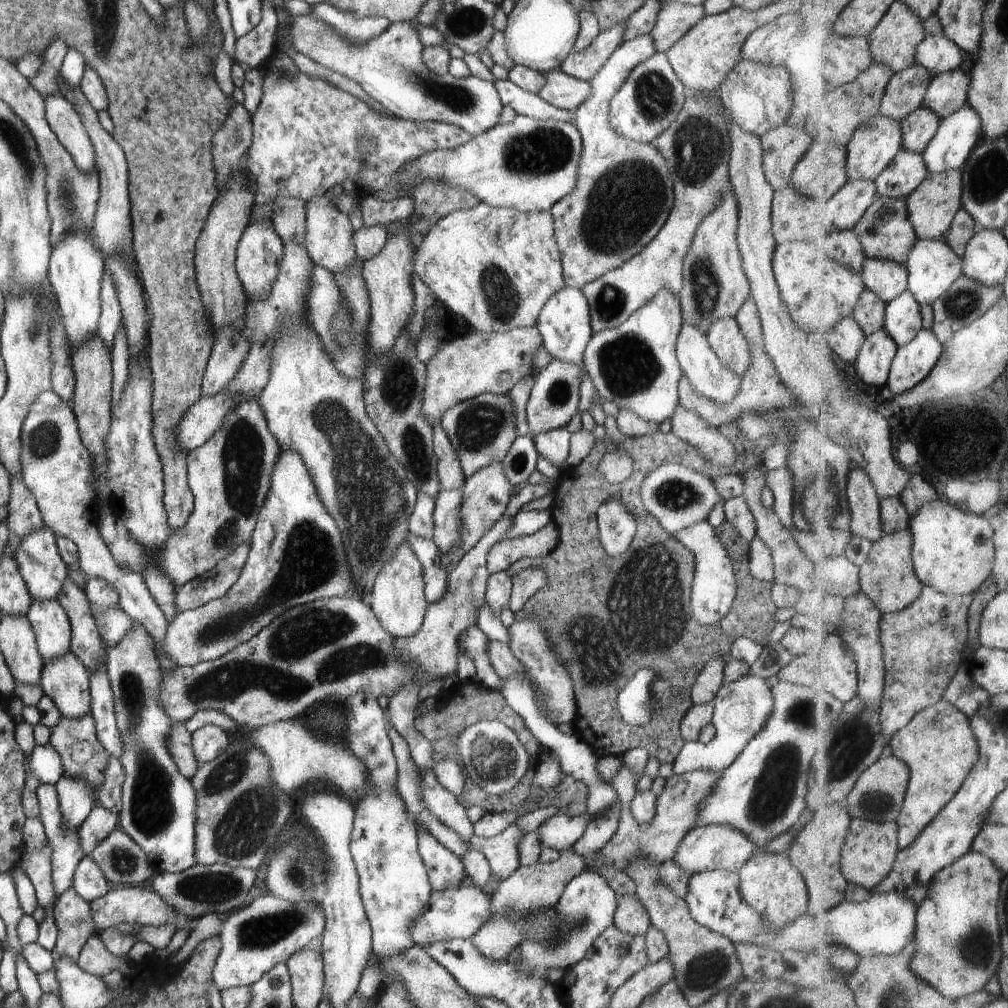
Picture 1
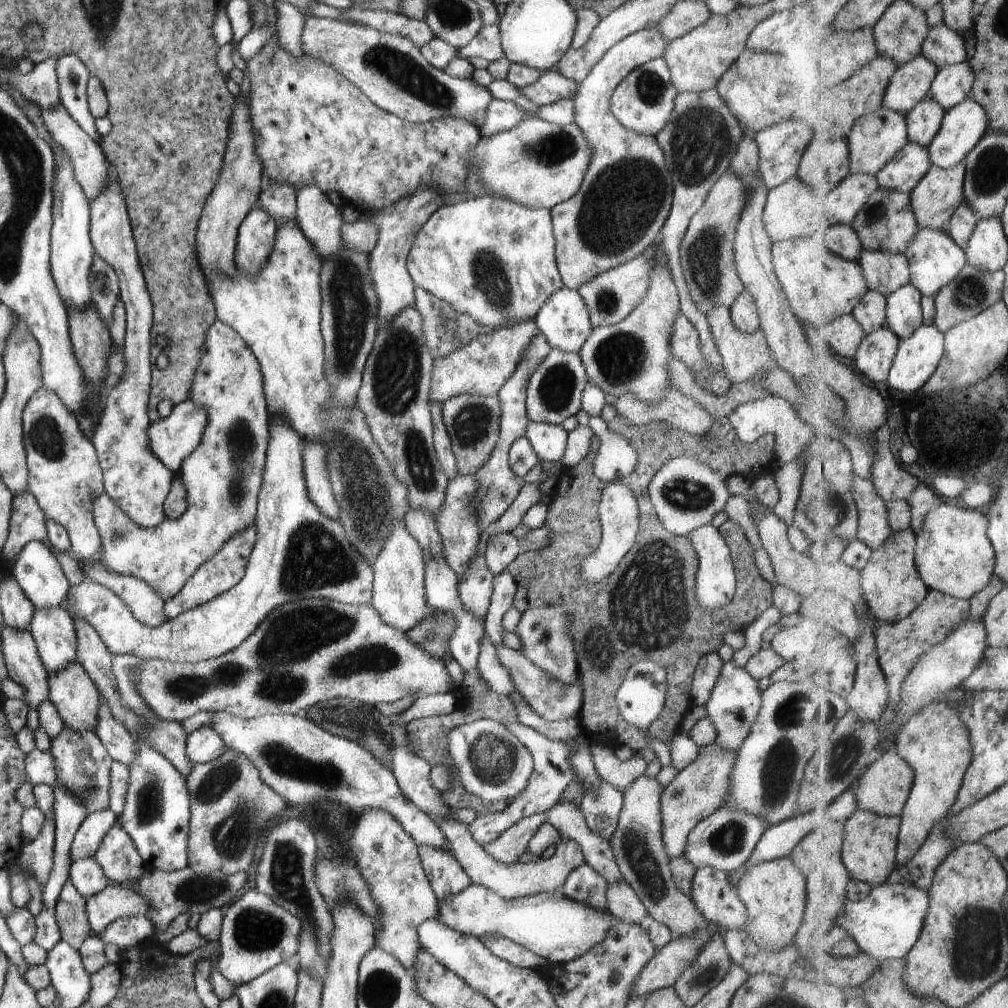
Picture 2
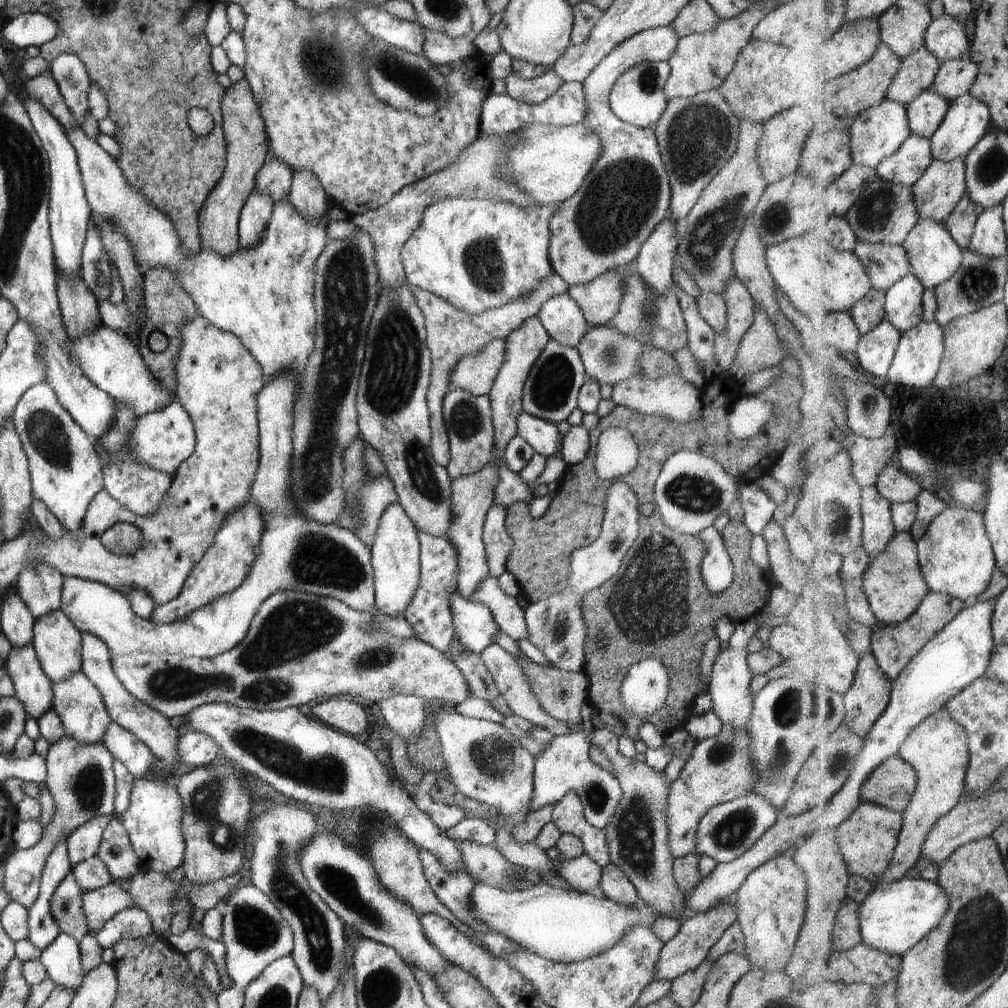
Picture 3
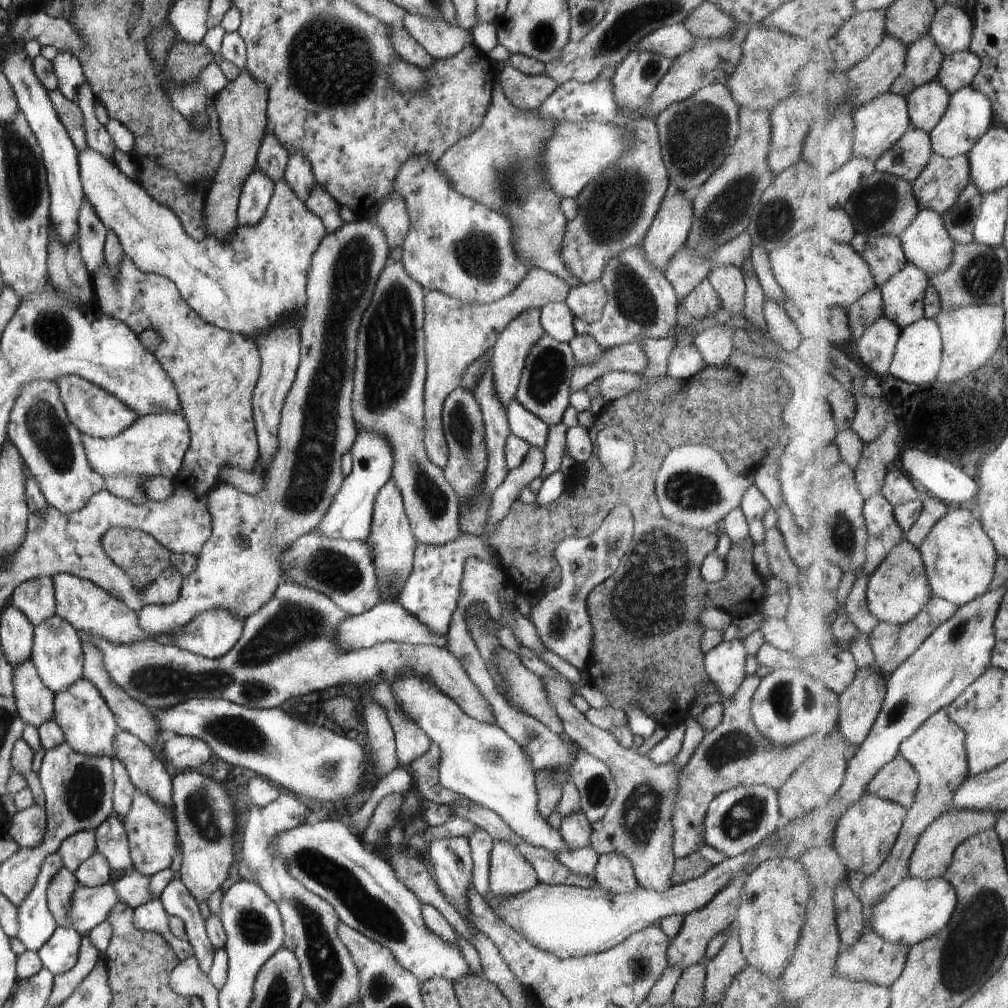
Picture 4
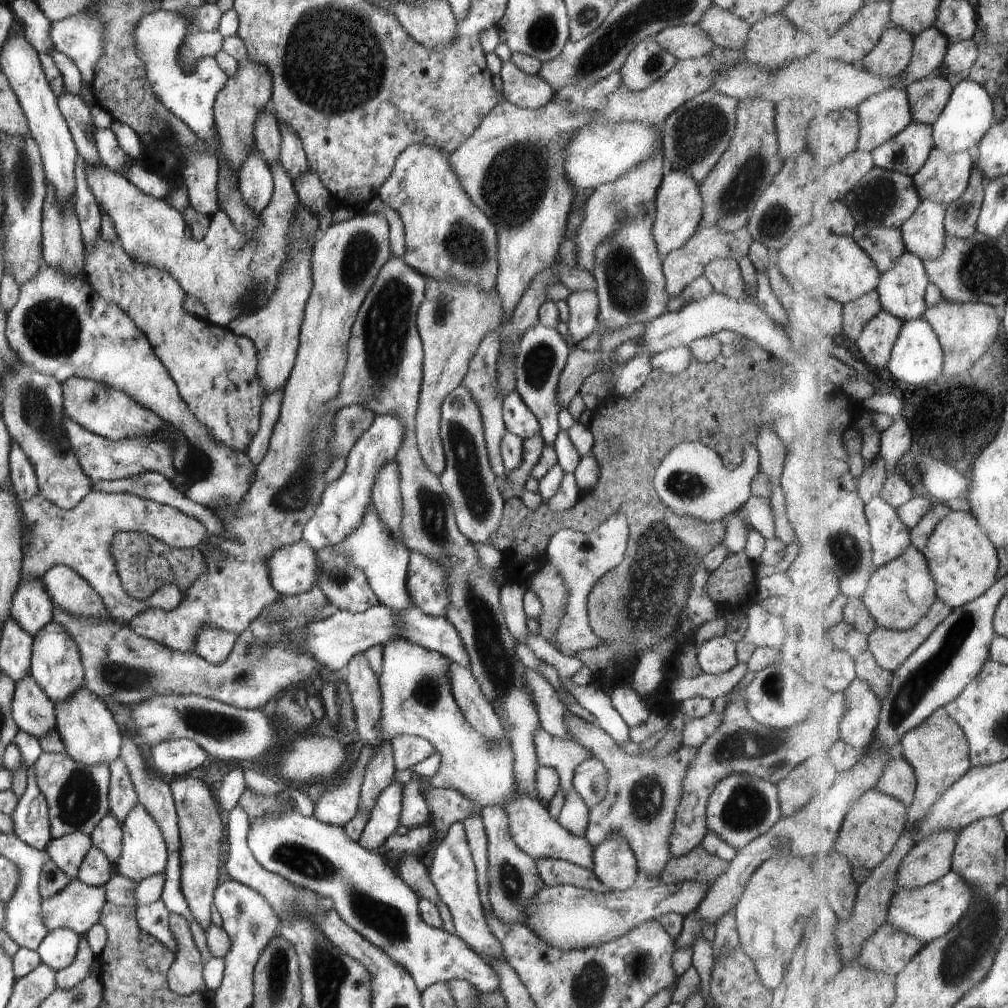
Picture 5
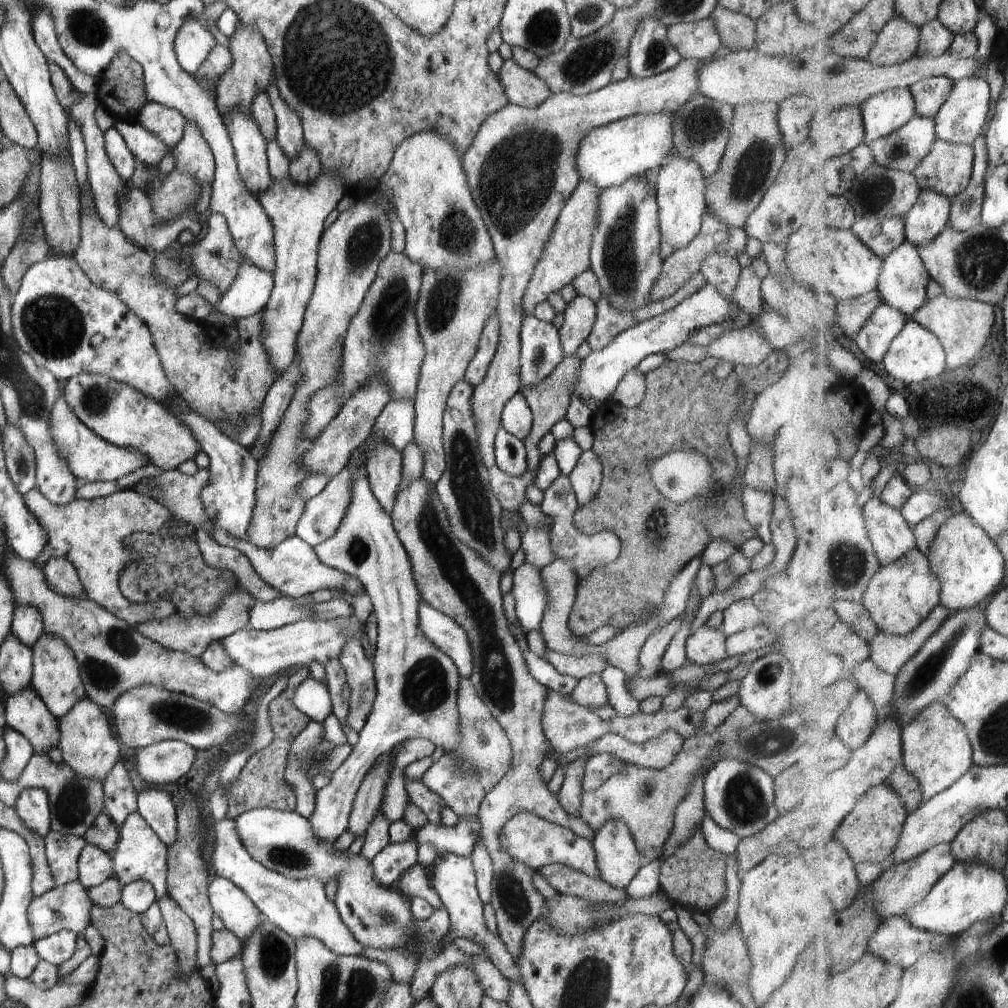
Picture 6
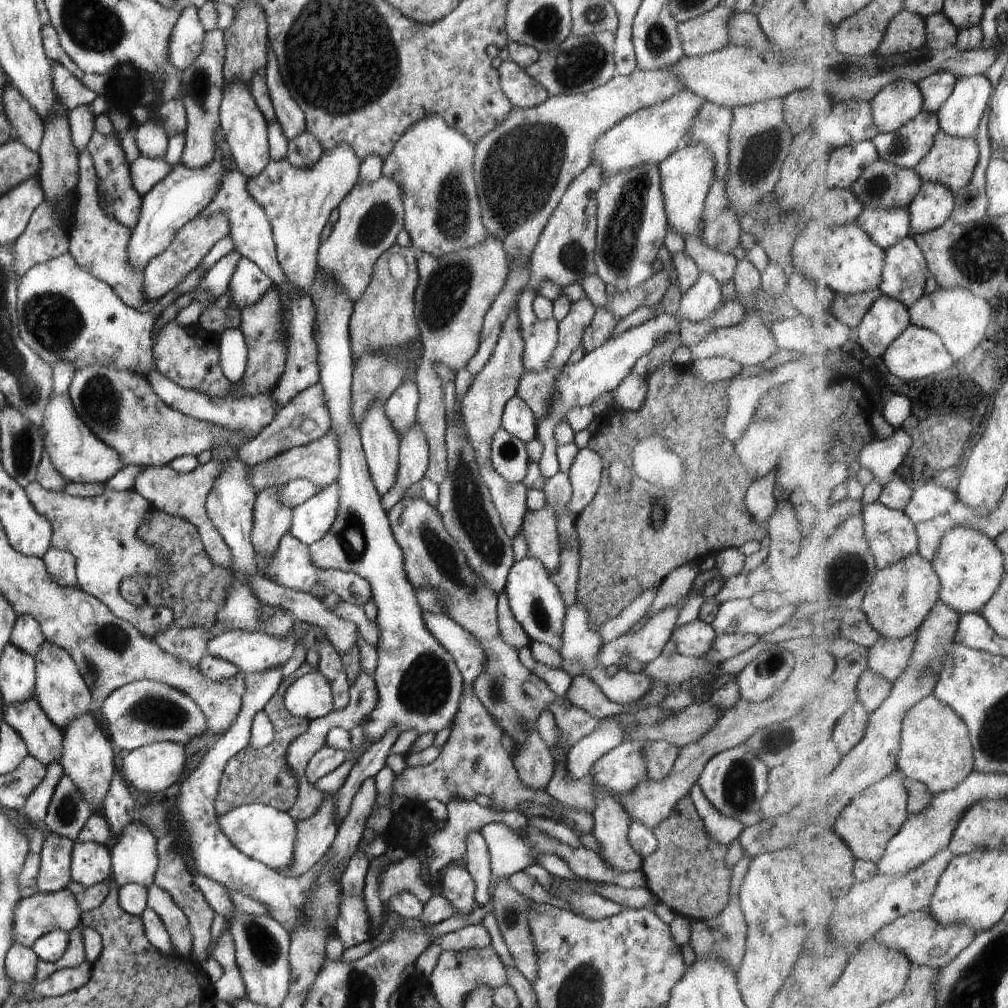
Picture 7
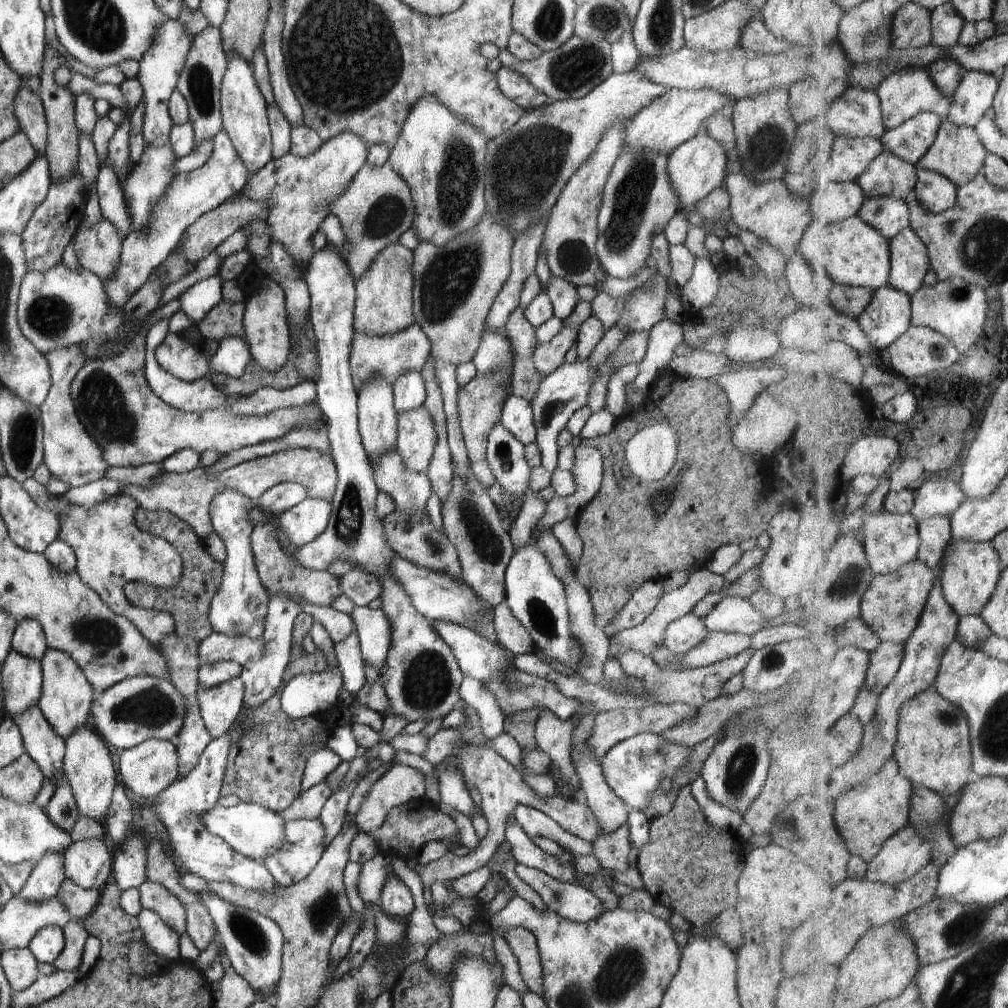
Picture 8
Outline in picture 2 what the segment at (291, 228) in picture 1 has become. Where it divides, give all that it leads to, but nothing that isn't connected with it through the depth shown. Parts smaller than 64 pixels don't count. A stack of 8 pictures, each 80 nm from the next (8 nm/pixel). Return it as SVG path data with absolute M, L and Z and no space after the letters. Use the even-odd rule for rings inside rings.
M264 181L259 194L258 206L262 207L278 227L297 222L297 200L295 187L288 183Z

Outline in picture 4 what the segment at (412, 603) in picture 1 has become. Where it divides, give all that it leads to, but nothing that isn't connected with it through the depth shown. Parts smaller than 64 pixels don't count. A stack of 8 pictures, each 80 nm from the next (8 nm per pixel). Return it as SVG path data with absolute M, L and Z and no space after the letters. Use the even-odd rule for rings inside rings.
M392 478L376 493L369 542L373 545L373 567L380 600L382 603L397 603L397 598L413 569L417 538L406 516L401 494Z

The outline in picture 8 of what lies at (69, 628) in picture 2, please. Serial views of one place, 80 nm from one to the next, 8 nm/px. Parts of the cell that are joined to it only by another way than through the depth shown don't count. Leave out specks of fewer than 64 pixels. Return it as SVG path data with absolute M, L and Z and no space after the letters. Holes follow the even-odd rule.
M48 647L39 663L42 669L42 684L38 708L54 732L66 740L78 727L84 726L91 716L92 685L74 659L64 651Z

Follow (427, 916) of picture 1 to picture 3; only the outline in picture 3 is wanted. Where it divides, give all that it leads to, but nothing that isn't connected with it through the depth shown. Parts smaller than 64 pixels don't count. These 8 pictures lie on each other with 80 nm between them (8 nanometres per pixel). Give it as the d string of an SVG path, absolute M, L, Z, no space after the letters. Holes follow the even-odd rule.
M478 882L472 889L470 903L469 908L473 909L471 912L473 918L481 923L483 922L492 931L507 936L512 942L520 947L525 947L528 951L540 955L542 958L561 963L581 961L611 949L628 929L640 925L639 922L642 918L646 918L652 924L659 917L659 913L640 899L630 907L620 906L606 897L596 898L589 893L579 893L572 889L559 889L546 883L530 889L527 888L525 891L510 891L508 893Z

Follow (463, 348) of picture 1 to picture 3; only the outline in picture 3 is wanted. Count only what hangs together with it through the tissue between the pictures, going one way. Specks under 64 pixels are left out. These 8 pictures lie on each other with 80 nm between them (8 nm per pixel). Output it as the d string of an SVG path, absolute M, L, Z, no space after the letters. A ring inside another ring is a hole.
M504 339L490 341L477 353L460 359L449 376L451 390L460 389L474 397L491 393L505 358Z

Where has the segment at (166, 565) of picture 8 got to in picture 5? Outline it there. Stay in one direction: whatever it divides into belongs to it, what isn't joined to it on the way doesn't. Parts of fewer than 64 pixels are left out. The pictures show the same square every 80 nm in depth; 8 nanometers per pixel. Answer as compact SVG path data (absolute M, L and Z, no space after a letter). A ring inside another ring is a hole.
M89 492L73 509L61 509L39 493L30 500L20 502L23 518L27 523L27 544L21 551L22 579L41 579L56 565L70 567L78 576L98 593L110 614L121 621L129 622L146 609L164 609L166 612L176 608L181 590L170 583L160 585L149 597L135 599L122 586L113 559L112 542L124 532L147 533L176 549L193 549L201 546L207 530L204 524L182 511L157 502L137 497L130 493Z

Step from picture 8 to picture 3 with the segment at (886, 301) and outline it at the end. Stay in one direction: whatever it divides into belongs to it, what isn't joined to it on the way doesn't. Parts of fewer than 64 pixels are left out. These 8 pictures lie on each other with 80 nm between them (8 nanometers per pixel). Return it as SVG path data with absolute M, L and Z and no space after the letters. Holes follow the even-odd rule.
M886 318L876 330L862 337L853 359L866 372L888 378L902 337L903 332Z

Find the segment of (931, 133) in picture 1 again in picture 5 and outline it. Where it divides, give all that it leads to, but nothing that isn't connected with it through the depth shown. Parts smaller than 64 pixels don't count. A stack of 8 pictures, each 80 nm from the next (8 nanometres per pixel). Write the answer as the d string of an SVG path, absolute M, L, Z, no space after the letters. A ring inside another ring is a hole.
M942 74L910 85L908 91L915 121L934 126L950 104L954 89L955 82Z

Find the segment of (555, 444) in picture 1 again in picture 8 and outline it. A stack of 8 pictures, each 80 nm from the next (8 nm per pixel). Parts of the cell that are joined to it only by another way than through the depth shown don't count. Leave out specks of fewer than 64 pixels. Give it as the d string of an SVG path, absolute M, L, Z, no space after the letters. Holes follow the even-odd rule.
M510 395L503 404L500 423L524 446L535 442L537 432L533 423L533 412L526 399Z

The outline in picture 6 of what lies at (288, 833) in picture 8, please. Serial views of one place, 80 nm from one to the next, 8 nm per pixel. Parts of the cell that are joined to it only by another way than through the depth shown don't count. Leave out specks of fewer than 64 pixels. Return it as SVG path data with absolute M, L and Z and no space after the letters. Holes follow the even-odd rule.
M357 450L351 455L351 501L346 518L332 535L332 538L313 547L317 557L330 568L353 575L365 588L373 602L373 610L377 618L378 647L373 660L377 695L373 702L371 715L359 734L358 742L353 745L344 762L326 775L329 782L316 791L315 809L308 820L315 833L323 841L336 841L347 829L350 813L353 809L359 786L364 775L373 763L381 756L388 755L394 745L404 739L428 739L435 746L442 746L446 753L453 753L461 741L459 729L459 712L457 709L458 687L461 676L453 660L438 650L419 630L418 607L421 596L413 578L413 568L404 545L394 530L391 516L386 514L370 490L369 480L357 462Z

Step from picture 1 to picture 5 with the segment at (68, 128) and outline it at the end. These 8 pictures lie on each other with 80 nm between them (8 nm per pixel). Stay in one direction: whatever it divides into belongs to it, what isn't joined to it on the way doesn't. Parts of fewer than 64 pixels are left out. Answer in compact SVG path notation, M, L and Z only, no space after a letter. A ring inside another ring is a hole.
M279 160L269 167L273 176L273 195L259 218L257 229L251 233L241 233L227 214L219 209L206 236L198 241L186 236L183 214L169 205L165 198L157 199L145 194L124 175L103 163L86 162L83 165L99 209L112 220L126 254L142 266L171 274L185 296L204 304L208 322L227 328L235 318L245 317L267 305L274 294L279 271L289 256L291 223L299 208L293 180Z

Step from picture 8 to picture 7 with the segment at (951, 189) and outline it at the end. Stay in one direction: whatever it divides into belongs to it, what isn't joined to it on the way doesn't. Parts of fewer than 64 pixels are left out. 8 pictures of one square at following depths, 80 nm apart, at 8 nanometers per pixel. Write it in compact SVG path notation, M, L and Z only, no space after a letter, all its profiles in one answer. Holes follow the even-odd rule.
M924 181L922 190L908 207L911 234L923 235L944 226L957 209L956 194L946 185Z

